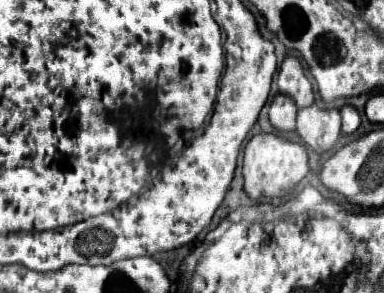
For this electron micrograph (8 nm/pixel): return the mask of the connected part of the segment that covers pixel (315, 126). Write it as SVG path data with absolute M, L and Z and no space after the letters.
M313 104L305 110L299 110L297 134L303 144L313 148L317 154L323 154L331 150L341 136L341 116L337 110L323 112Z

